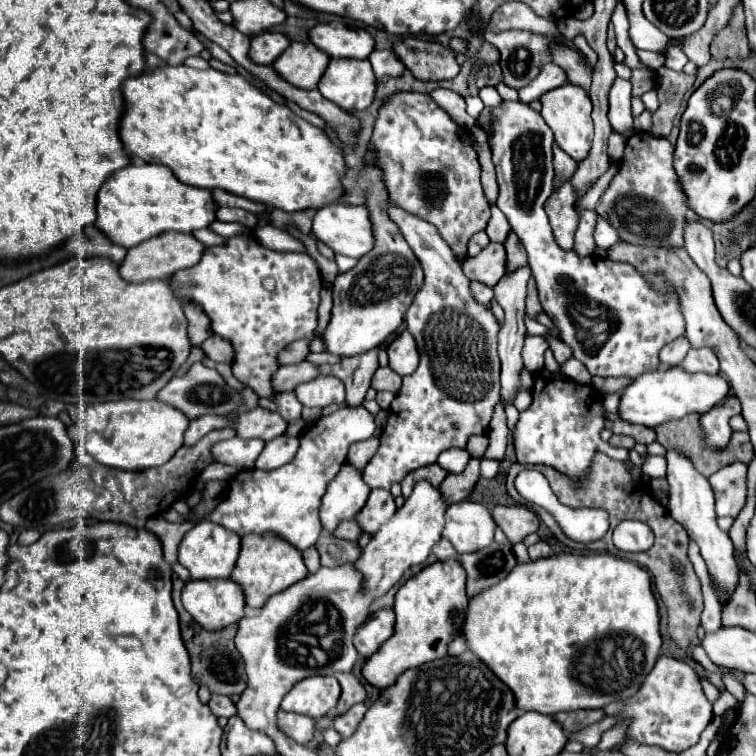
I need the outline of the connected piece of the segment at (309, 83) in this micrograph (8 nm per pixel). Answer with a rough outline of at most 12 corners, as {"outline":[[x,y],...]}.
{"outline":[[293,42],[273,68],[297,88],[317,88],[331,58]]}

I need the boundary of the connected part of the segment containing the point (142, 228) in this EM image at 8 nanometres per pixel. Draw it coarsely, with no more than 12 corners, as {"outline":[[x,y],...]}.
{"outline":[[129,164],[99,190],[95,226],[131,248],[217,220],[209,190],[163,164]]}

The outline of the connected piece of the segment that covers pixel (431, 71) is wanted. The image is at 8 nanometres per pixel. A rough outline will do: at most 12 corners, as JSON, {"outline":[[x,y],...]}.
{"outline":[[421,38],[393,40],[393,52],[417,80],[459,74],[453,50]]}

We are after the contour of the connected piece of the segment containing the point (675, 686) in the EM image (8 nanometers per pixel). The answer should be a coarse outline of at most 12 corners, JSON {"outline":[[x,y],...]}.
{"outline":[[661,656],[631,700],[627,738],[683,752],[713,718],[695,670]]}

